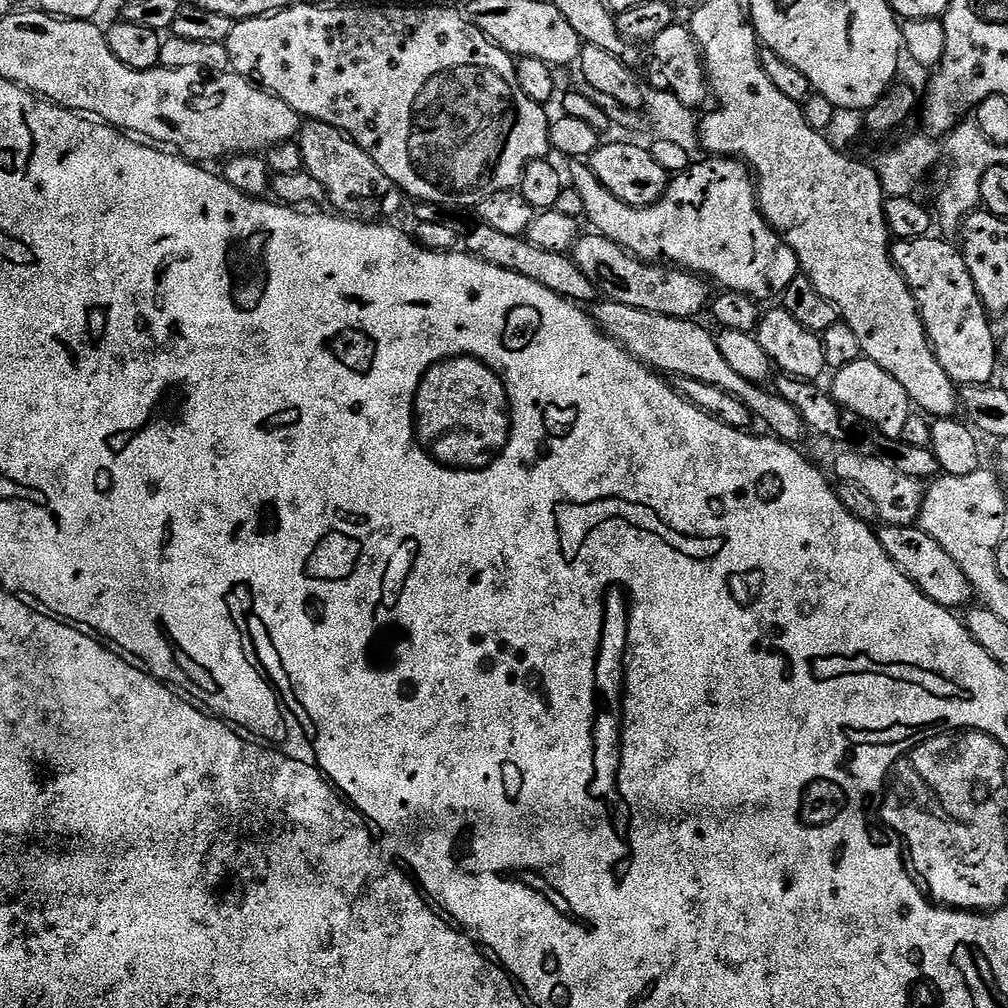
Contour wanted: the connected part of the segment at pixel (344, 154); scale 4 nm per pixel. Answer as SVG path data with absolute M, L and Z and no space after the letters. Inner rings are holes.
M308 120L298 133L298 145L302 156L303 171L308 172L318 182L322 182L327 199L332 199L333 209L349 208L349 213L360 218L371 218L376 222L388 222L391 216L400 212L400 203L406 200L403 192L382 174L378 162L362 150L340 128L326 122Z

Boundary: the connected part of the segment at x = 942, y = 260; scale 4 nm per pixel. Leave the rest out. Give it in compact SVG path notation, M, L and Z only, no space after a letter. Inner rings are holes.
M935 235L920 236L916 240L896 240L891 245L892 263L899 268L912 292L920 321L928 333L928 343L936 353L942 370L957 385L992 384L998 372L998 340L992 337L992 328L988 325L990 313L980 301L978 290L974 286L974 278L970 278L970 270L966 270L964 255L955 243L947 244L947 239L935 240Z

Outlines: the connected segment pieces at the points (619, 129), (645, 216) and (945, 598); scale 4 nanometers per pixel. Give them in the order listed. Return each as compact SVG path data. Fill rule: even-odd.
M585 85L581 92L584 97L590 98L590 102L594 102L606 114L609 128L604 136L607 141L651 142L654 140L679 140L689 142L688 140L692 140L694 142L699 139L699 119L695 111L686 107L678 98L674 98L672 92L657 88L645 89L643 114L635 109L622 107L616 98L596 90L592 85ZM640 115L644 115L643 118Z
M704 158L701 164L693 163L685 172L675 173L663 198L648 208L632 208L626 202L614 198L602 182L593 174L591 167L584 162L576 162L572 168L571 187L582 194L584 216L593 224L601 236L610 238L639 260L645 262L663 262L689 272L697 273L709 281L717 280L721 289L729 292L741 292L751 296L757 302L779 297L794 282L798 275L796 255L788 247L779 232L773 232L764 219L758 203L758 189L754 176L741 161L735 158Z
M884 524L881 529L878 535L882 550L886 550L890 562L894 562L894 566L898 566L898 570L902 570L902 574L910 578L910 582L914 582L914 586L930 598L930 602L949 610L960 610L969 603L968 599L973 599L974 593L966 574L962 574L962 566L958 566L958 562L954 562L954 558L950 558L950 554L946 554L934 538L930 538L930 534L918 526L903 524Z

